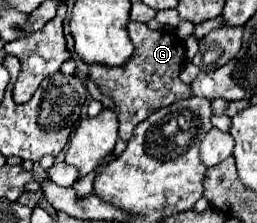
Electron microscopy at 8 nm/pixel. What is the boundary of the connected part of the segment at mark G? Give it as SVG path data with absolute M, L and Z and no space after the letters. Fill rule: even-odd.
M130 21L128 37L134 43L134 53L122 67L106 67L106 65L88 65L88 75L96 83L96 87L110 97L116 107L118 123L120 123L120 139L128 141L132 131L140 121L152 115L160 107L168 107L180 99L190 97L190 85L180 81L180 71L186 63L186 47L184 41L172 31L154 31L144 23Z

